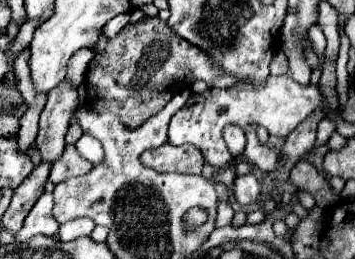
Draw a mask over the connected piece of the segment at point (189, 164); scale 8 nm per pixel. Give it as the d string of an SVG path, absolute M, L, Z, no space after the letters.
M161 145L155 151L145 151L141 161L147 167L153 167L161 173L193 173L199 175L203 171L203 157L193 145L173 147Z

